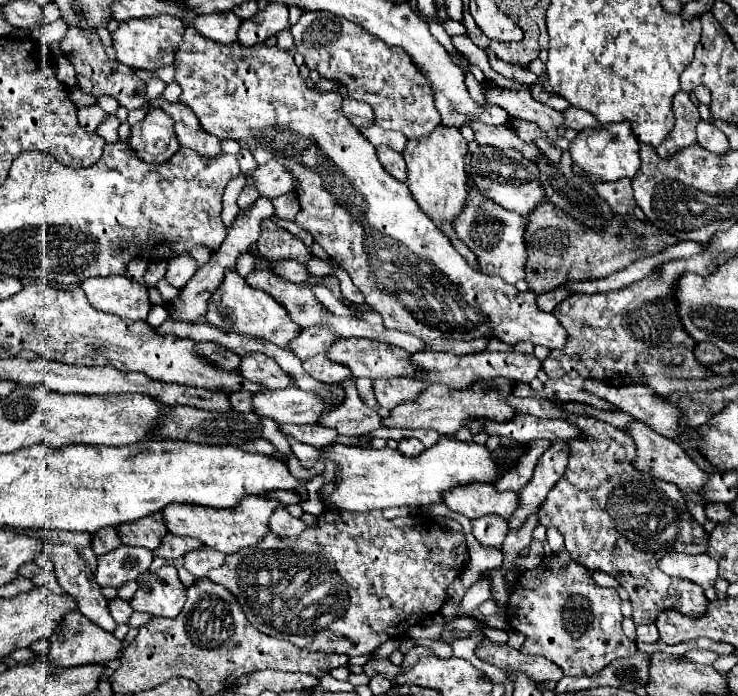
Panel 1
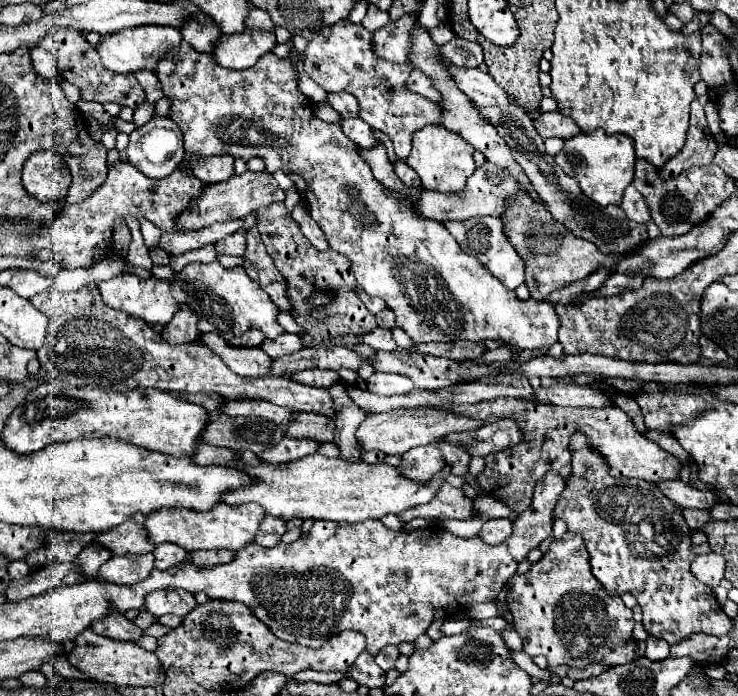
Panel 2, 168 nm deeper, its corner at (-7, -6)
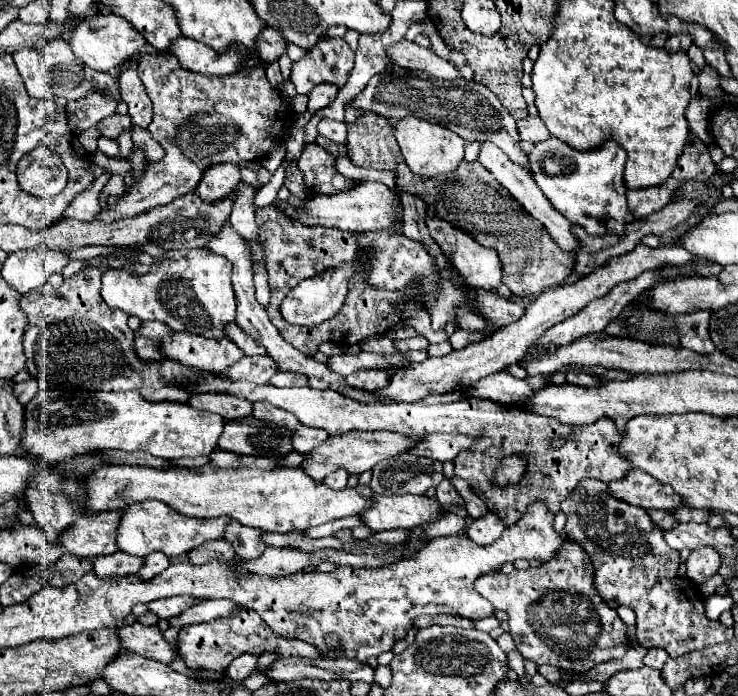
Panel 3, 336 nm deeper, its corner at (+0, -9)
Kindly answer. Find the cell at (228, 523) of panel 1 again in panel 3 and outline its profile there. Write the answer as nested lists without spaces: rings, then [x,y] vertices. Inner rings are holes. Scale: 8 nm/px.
[[[144,500],[124,510],[116,540],[122,552],[134,554],[134,556],[148,556],[152,552],[164,552],[166,556],[180,556],[198,548],[208,540],[220,540],[224,536],[224,528],[228,526],[228,522],[230,522],[230,516],[220,516],[210,520],[190,518],[176,512],[174,508],[168,508],[168,504],[160,504],[158,500]]]

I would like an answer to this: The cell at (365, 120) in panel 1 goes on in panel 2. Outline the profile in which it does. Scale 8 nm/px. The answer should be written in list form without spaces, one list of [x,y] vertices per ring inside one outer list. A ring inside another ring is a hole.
[[[327,93],[327,101],[335,111],[341,113],[343,119],[359,115],[359,105],[349,93]]]

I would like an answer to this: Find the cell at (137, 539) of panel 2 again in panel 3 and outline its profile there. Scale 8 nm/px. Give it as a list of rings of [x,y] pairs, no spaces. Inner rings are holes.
[[[118,510],[98,512],[96,516],[82,516],[72,524],[72,528],[62,532],[60,544],[64,544],[66,550],[72,552],[74,556],[90,558],[90,560],[104,556],[104,554],[114,554],[114,552],[118,552],[116,550],[116,526],[120,520],[122,520],[122,512],[118,512]]]

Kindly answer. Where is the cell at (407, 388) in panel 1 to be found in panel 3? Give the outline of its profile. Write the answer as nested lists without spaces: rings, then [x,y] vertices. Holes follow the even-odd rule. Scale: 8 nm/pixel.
[[[370,370],[370,372],[356,372],[356,374],[348,374],[348,384],[354,388],[363,389],[372,392],[377,389],[386,387],[392,376],[388,372],[380,372],[380,370]]]

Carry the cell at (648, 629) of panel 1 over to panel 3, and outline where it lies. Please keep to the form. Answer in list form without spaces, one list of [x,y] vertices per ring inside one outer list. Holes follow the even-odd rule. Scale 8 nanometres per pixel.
[[[650,648],[648,654],[644,656],[644,664],[650,666],[650,668],[658,668],[660,670],[664,666],[666,658],[668,658],[666,650],[662,650],[662,648]]]

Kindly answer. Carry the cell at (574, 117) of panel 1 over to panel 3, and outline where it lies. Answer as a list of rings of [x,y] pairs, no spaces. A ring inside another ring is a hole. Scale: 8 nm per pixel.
[[[528,116],[526,120],[520,120],[518,132],[520,132],[520,138],[526,142],[540,142],[540,140],[548,140],[552,136],[548,132],[548,128],[544,126],[544,122],[540,120],[540,116],[536,116],[536,118]]]

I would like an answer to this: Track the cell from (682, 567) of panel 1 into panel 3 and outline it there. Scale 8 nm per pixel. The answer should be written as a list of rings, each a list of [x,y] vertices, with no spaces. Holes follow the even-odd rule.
[[[700,548],[700,550],[692,550],[688,560],[686,560],[686,576],[696,582],[696,584],[704,584],[710,576],[714,576],[720,568],[720,554],[714,548]]]

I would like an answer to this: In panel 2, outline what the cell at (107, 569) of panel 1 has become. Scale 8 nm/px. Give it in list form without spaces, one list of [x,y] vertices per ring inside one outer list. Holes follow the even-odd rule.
[[[153,553],[145,555],[113,555],[101,569],[99,575],[107,581],[115,581],[119,585],[131,585],[135,581],[143,581],[153,571]]]

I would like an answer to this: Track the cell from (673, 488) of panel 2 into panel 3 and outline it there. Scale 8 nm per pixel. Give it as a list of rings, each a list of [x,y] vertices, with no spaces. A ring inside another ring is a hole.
[[[640,470],[628,472],[626,478],[610,482],[608,490],[612,496],[616,496],[624,502],[630,502],[634,506],[642,506],[642,508],[672,510],[672,508],[682,506],[680,496],[676,496],[676,492],[672,492],[672,486],[668,486],[668,484],[664,486]]]

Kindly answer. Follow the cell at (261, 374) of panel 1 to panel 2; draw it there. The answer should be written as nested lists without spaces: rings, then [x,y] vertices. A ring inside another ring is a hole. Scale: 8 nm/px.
[[[201,333],[197,341],[209,347],[231,371],[243,377],[263,377],[269,373],[271,357],[259,347],[233,347],[219,333]]]

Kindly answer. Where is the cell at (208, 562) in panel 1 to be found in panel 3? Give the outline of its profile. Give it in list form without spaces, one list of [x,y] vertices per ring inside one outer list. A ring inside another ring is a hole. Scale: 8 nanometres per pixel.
[[[210,540],[206,544],[202,544],[200,548],[188,552],[188,560],[192,564],[206,564],[214,558],[222,558],[222,560],[232,560],[236,554],[234,554],[234,548],[232,544],[228,544],[226,540]]]

